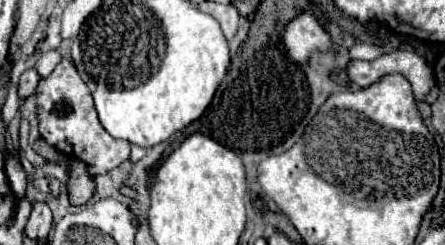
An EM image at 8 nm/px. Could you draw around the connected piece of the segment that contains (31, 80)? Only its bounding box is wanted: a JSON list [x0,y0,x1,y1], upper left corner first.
[18,68,38,100]

